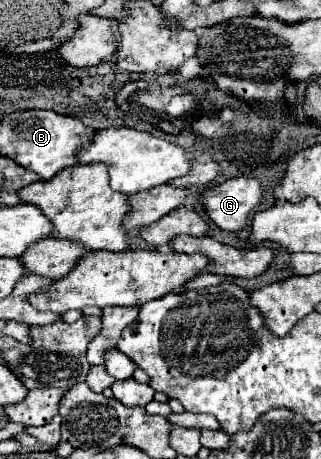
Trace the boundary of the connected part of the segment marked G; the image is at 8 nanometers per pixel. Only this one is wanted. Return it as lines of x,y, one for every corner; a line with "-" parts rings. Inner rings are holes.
231,178
201,194
207,216
223,230
241,232
247,228
249,216
259,208
263,188
257,178

